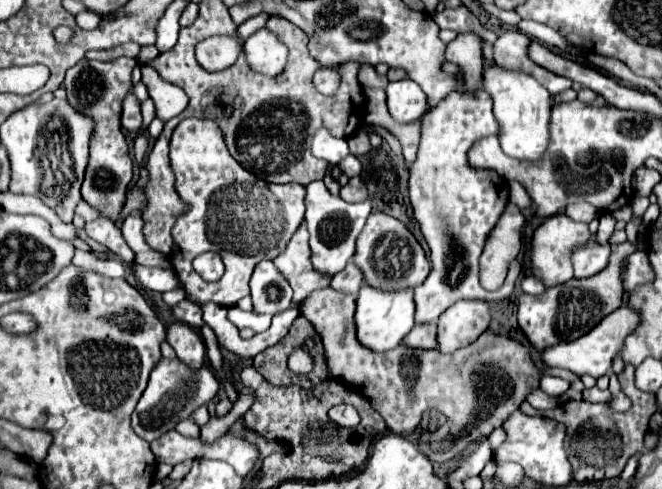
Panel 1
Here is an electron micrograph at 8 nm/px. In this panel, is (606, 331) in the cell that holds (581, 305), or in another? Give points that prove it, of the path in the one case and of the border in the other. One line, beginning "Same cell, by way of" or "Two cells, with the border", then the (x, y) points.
Two cells, with the border (575, 339), (590, 332), (594, 327), (598, 326), (598, 323), (602, 322), (602, 319), (605, 319), (610, 313), (617, 311), (618, 307), (621, 307)

